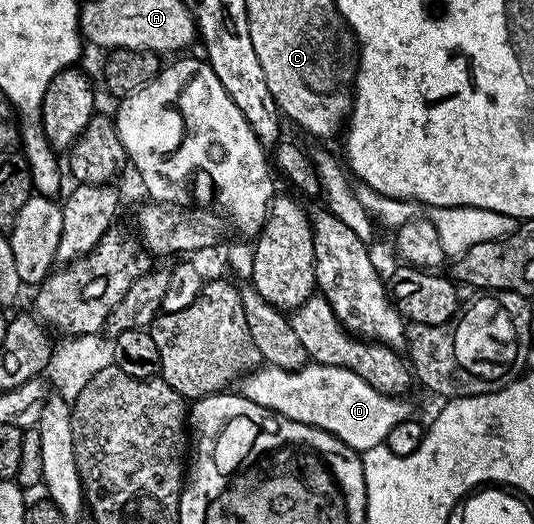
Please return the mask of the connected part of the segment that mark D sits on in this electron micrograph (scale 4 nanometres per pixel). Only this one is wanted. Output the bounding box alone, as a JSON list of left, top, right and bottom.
[239,364,411,452]

